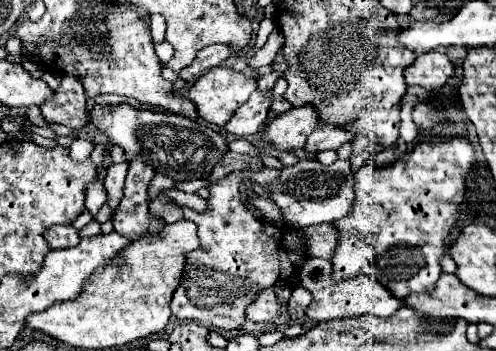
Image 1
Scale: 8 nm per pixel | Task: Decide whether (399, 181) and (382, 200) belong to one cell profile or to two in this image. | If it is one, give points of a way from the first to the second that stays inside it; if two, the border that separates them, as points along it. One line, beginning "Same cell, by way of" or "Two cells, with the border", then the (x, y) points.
Same cell, by way of (384, 188)

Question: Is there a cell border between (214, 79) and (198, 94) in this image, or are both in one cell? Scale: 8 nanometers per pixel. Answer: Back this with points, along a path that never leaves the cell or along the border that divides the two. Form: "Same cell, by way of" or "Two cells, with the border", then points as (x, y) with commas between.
Same cell, by way of (209, 83)

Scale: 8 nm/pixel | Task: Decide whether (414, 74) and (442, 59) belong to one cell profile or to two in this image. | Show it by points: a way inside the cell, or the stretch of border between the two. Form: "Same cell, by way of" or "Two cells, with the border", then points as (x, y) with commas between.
Same cell, by way of (428, 58)

